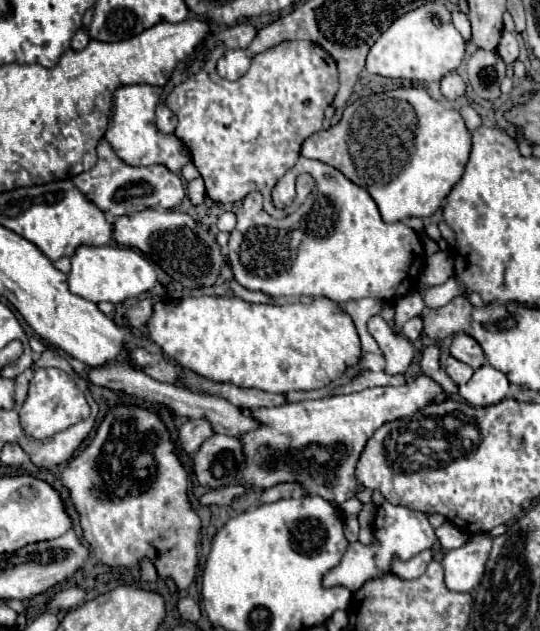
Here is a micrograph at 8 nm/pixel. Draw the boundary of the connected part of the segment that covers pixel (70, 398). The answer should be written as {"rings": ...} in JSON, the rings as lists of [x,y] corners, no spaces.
{"rings":[[[41,367],[33,371],[33,381],[29,385],[29,395],[21,407],[21,427],[27,435],[35,439],[47,439],[55,433],[83,421],[89,417],[89,405],[83,391],[77,387],[75,379],[61,369]]]}

